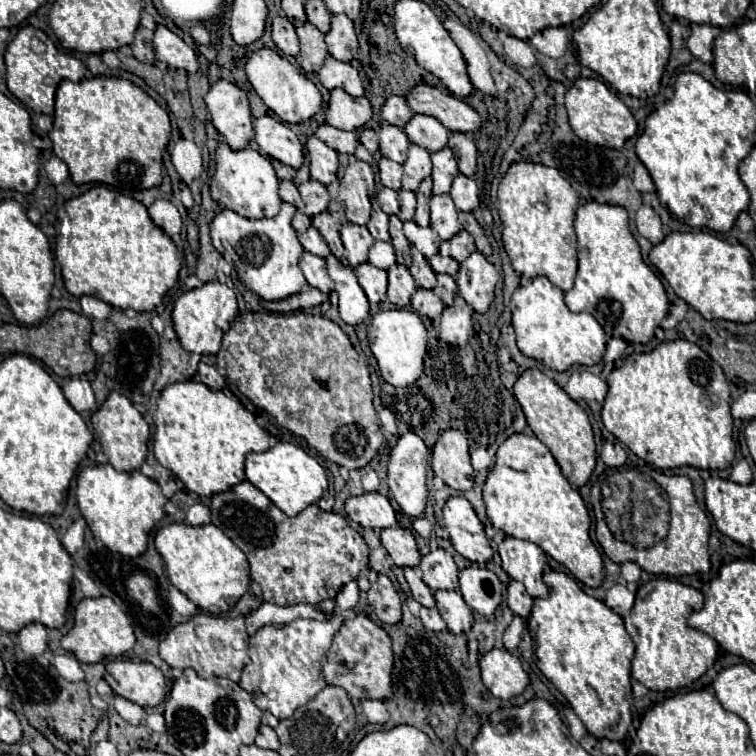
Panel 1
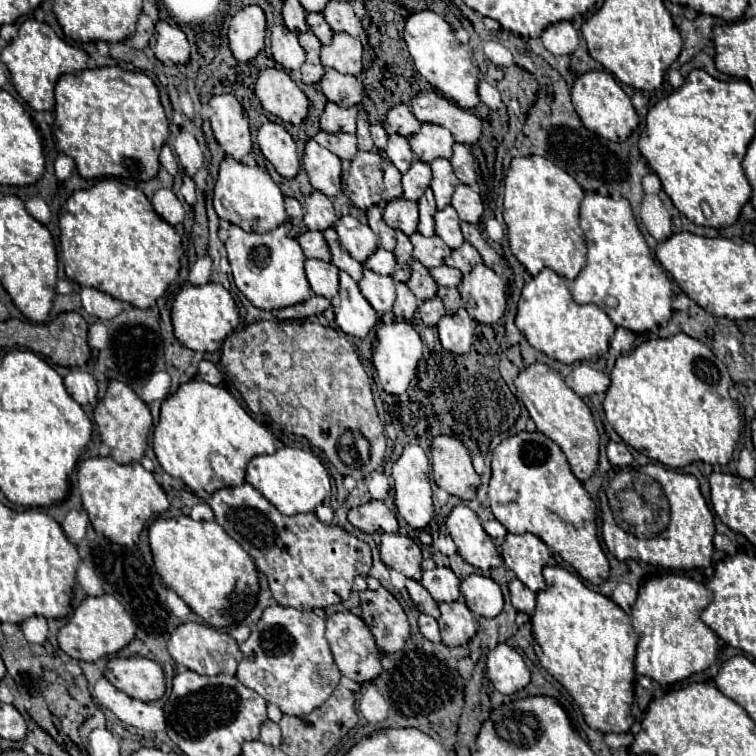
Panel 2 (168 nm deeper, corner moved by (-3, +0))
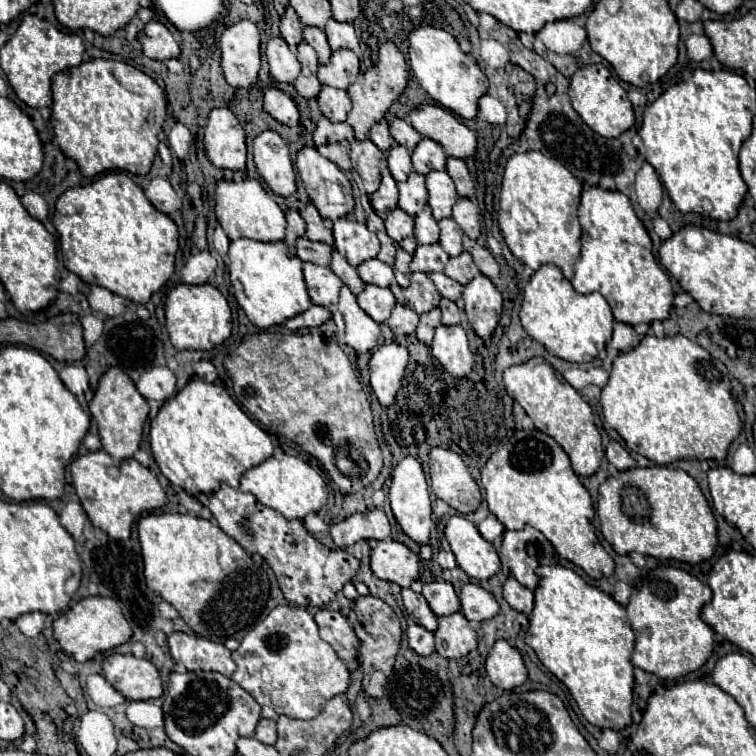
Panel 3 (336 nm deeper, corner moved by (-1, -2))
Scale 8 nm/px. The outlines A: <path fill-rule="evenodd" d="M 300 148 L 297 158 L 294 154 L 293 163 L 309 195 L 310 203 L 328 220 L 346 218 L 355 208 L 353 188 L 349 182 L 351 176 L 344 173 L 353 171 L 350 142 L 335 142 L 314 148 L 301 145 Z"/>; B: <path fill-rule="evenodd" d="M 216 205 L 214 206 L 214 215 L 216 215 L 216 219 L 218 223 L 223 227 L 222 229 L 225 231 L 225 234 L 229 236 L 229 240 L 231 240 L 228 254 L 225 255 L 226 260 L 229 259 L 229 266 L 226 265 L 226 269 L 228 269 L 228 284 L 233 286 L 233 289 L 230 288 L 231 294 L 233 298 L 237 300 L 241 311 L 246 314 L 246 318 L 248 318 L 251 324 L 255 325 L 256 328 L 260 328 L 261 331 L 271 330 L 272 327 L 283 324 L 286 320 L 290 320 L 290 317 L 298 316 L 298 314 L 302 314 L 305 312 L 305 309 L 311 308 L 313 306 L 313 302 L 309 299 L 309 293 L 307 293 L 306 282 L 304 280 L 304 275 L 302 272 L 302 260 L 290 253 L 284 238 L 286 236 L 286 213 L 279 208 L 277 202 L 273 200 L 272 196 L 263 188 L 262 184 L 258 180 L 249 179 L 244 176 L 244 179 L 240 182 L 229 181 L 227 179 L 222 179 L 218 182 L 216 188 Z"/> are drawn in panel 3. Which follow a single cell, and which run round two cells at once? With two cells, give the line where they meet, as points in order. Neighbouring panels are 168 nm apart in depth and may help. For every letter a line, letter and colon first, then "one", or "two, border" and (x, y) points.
A: two, border (318, 147), (317, 150), (324, 157), (330, 159), (343, 173)
B: two, border (231, 241), (238, 237), (247, 237), (264, 242), (283, 241)

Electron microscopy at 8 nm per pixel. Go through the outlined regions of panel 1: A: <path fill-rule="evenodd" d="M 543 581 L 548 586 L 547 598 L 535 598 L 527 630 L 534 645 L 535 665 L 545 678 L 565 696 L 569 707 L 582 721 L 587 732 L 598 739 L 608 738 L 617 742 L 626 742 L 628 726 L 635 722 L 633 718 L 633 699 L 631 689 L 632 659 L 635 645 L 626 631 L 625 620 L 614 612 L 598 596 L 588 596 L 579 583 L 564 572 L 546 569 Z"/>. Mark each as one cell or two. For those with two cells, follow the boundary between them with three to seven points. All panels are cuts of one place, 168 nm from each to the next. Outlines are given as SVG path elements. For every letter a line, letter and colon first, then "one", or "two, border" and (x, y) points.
A: one

